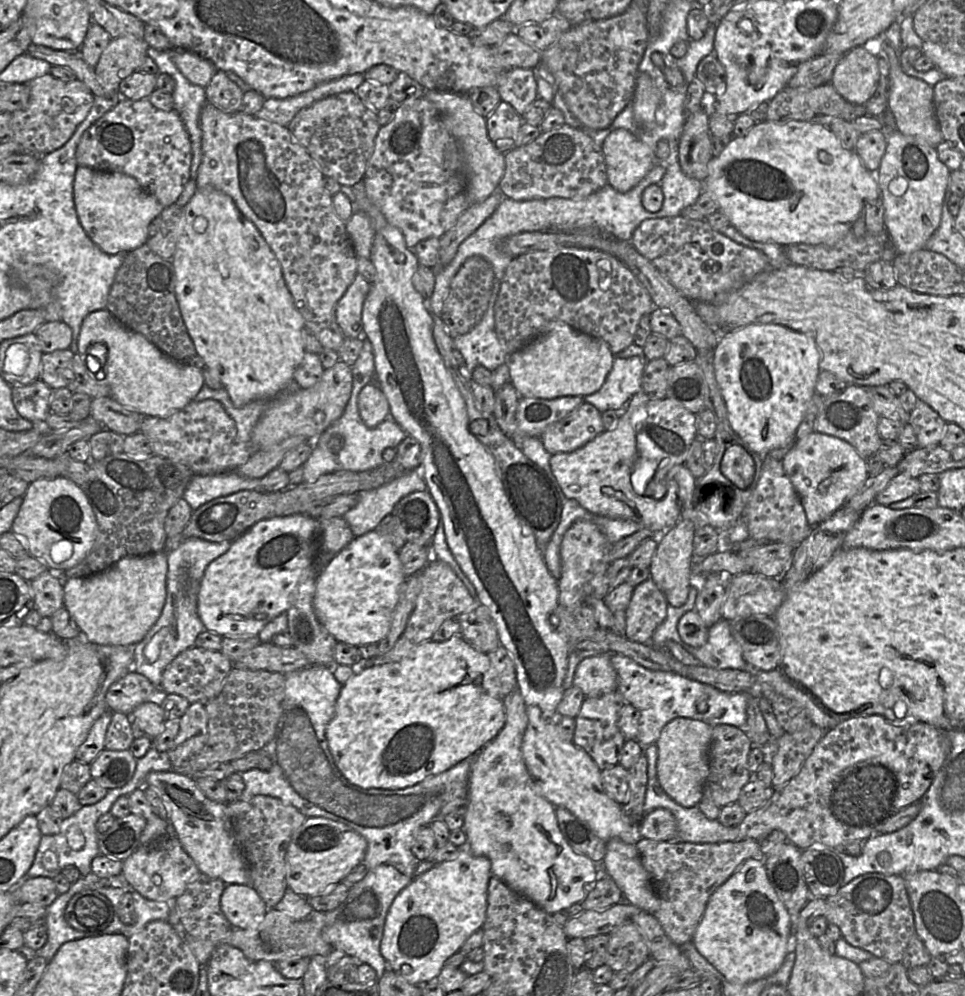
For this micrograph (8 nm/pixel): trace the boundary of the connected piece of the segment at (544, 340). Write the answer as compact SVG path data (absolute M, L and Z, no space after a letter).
M554 320L536 338L510 354L507 365L510 383L520 397L555 399L562 396L585 397L598 391L613 366L614 358L604 340Z

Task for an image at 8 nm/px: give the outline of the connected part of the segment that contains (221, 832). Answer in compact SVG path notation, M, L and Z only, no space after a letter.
M173 770L150 772L146 777L145 786L151 786L158 792L164 803L171 831L201 873L218 878L226 885L250 885L247 863L232 832L228 803L208 799L198 788L196 780Z

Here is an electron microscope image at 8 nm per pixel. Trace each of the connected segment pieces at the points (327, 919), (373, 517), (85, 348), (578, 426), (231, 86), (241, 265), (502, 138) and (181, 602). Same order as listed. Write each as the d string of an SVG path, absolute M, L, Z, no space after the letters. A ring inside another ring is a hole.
M309 666L285 675L285 695L282 715L277 724L274 737L263 747L272 761L268 771L253 768L240 773L245 788L239 801L248 801L256 795L266 795L292 805L308 817L324 817L341 822L359 834L368 843L362 862L367 868L366 876L351 886L346 900L332 911L324 914L322 937L334 950L355 957L361 963L370 965L378 979L389 968L381 955L380 943L383 936L388 910L399 892L415 877L415 870L421 861L412 853L412 845L419 830L438 820L441 809L456 798L467 798L469 777L476 754L462 760L448 770L402 789L361 788L345 778L336 766L326 739L326 727L334 716L336 702L342 685L333 675L333 668Z
M420 471L405 472L383 486L359 492L358 504L342 517L350 526L354 537L358 537L375 530L402 498L412 492L427 490Z
M106 308L91 312L83 320L78 339L78 353L84 354L90 377L110 388L111 398L145 417L169 418L193 401L205 384L203 370L164 354L145 336L121 324ZM95 344L107 347L107 359L99 372L95 371L94 364L90 360L93 356L89 354L89 349Z
M584 401L568 416L549 425L540 440L544 448L553 455L577 450L604 430L600 411Z
M217 71L206 89L207 102L225 113L240 112L244 92L223 71Z
M212 187L197 188L189 203L183 207L183 217L180 221L180 236L177 240L172 264L176 276L176 299L187 331L195 345L196 351L203 358L206 369L218 372L232 404L236 408L241 408L256 400L269 400L276 397L293 381L294 373L302 362L305 354L303 340L305 321L294 305L279 261L255 224L240 212L233 199L227 194Z
M500 101L486 117L487 132L495 147L503 154L515 147L522 116L507 102Z
M193 537L167 554L166 601L163 610L146 636L134 646L132 672L145 676L155 687L160 688L166 667L180 653L194 647L197 636L207 631L197 611L200 584L207 566L226 553L231 544L231 541L209 542Z

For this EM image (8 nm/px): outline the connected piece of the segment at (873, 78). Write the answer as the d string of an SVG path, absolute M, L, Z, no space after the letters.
M864 46L845 53L834 69L831 83L848 102L865 105L880 81L877 58Z

